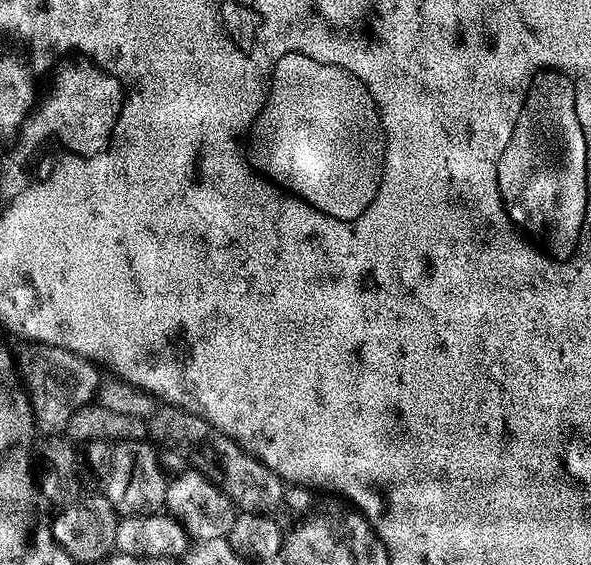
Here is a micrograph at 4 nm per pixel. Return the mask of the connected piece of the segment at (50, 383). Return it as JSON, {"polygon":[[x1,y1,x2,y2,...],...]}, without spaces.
{"polygon":[[34,342,22,346,24,348,17,352,17,371,31,401,38,431,43,434,62,433,74,411,98,397,101,369,92,360,81,358,69,350,61,350,61,346]]}

